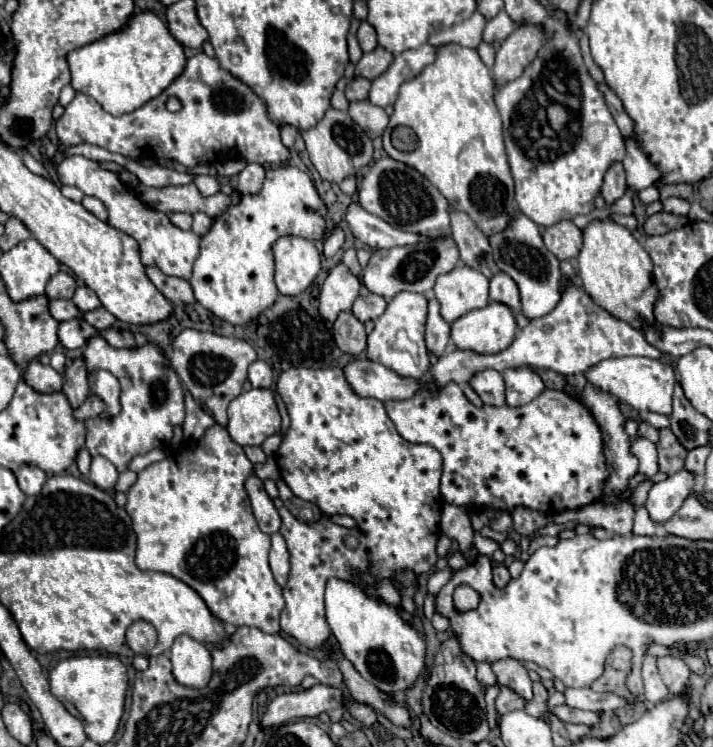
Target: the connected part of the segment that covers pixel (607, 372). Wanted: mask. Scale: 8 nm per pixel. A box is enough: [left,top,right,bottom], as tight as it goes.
[584,356,676,416]

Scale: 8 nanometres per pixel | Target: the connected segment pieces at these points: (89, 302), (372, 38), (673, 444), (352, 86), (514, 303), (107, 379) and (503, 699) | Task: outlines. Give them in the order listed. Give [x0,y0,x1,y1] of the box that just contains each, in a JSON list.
[[72,286,100,312],[358,20,378,52],[656,426,686,474],[346,78,370,102],[490,272,520,310],[88,370,120,418],[496,684,526,716]]

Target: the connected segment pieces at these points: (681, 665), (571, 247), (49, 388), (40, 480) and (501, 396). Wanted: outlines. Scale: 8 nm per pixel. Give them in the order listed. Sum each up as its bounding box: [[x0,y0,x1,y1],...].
[[656,656,690,694],[544,220,582,260],[24,362,62,392],[16,466,46,496],[470,370,506,406]]

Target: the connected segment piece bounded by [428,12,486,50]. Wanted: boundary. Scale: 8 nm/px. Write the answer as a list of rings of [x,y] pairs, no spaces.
[[[474,12],[462,24],[444,28],[442,32],[436,32],[434,36],[430,36],[428,42],[430,44],[456,43],[464,46],[464,48],[476,50],[482,41],[484,26],[486,26],[486,18],[480,12]]]

